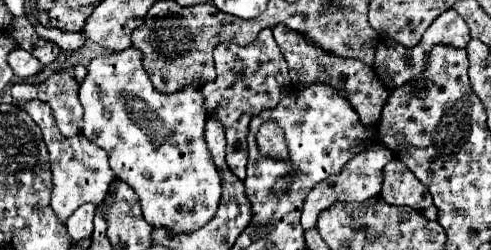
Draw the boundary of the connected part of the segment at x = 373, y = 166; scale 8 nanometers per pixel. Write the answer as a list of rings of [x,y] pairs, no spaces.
[[[374,144],[372,148],[360,152],[358,156],[354,156],[350,162],[346,162],[346,168],[342,168],[342,172],[338,176],[328,176],[326,180],[318,182],[308,198],[304,200],[304,208],[302,208],[302,226],[308,230],[308,228],[314,228],[316,226],[316,220],[320,216],[322,210],[326,210],[330,204],[338,202],[338,200],[344,200],[344,202],[364,202],[372,196],[376,196],[380,192],[380,186],[382,186],[382,168],[394,158],[394,152],[390,152],[386,146],[382,144]]]

